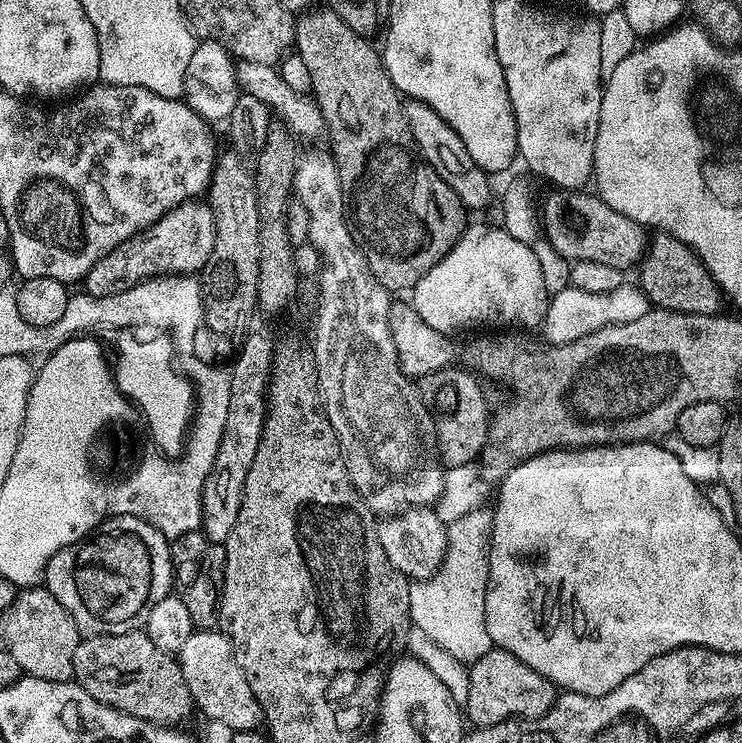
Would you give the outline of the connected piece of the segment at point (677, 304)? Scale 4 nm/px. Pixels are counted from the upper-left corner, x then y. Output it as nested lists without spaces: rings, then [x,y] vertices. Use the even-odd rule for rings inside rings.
[[[657,231],[655,235],[651,237],[648,251],[638,265],[638,285],[648,296],[649,303],[686,314],[717,315],[721,311],[722,291],[708,267],[700,261],[700,256],[689,244],[683,244],[668,232]]]

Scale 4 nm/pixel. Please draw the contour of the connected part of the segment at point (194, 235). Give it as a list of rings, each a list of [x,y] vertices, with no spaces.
[[[189,202],[180,205],[171,215],[163,216],[151,224],[145,232],[122,242],[110,254],[106,254],[94,266],[90,266],[88,275],[82,281],[85,293],[96,296],[118,294],[127,288],[151,280],[153,276],[186,276],[203,272],[214,246],[215,226],[212,211],[204,202]]]

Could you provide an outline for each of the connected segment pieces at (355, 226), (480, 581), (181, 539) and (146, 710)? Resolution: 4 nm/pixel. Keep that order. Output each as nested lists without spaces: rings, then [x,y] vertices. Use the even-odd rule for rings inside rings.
[[[309,10],[297,19],[294,52],[295,55],[302,58],[302,63],[305,64],[310,73],[310,82],[312,83],[311,95],[314,97],[317,106],[320,107],[320,113],[324,119],[326,137],[328,136],[329,142],[332,143],[332,145],[330,145],[330,151],[336,163],[338,178],[342,186],[344,214],[348,217],[348,226],[351,228],[352,236],[362,250],[362,254],[374,274],[374,278],[378,278],[378,282],[382,282],[382,286],[389,290],[395,290],[395,288],[411,290],[415,288],[416,283],[455,246],[458,238],[464,233],[466,227],[466,219],[464,220],[466,209],[464,203],[460,201],[458,194],[446,184],[441,176],[418,155],[416,143],[410,134],[410,126],[406,122],[404,100],[402,99],[401,93],[397,92],[394,82],[390,78],[390,74],[384,69],[384,62],[377,45],[375,48],[375,46],[372,45],[373,41],[369,39],[369,37],[354,34],[354,30],[350,30],[350,26],[346,26],[346,22],[342,22],[342,18],[338,18],[338,14],[327,10],[321,10],[321,12],[316,11],[317,10]]]
[[[479,506],[447,525],[448,545],[444,550],[444,560],[440,567],[424,580],[410,583],[410,614],[414,614],[417,626],[425,631],[434,642],[438,642],[447,653],[458,658],[463,664],[471,666],[482,654],[492,651],[494,645],[490,630],[486,630],[486,590],[490,570],[490,550],[492,549],[493,509]]]
[[[189,534],[175,537],[171,541],[174,592],[182,598],[182,602],[186,602],[186,610],[192,619],[193,629],[215,629],[222,616],[220,595],[226,587],[224,583],[226,554],[221,545],[213,544],[207,538],[195,540],[196,538],[195,535]]]
[[[147,632],[89,636],[74,650],[74,680],[98,702],[119,712],[151,720],[157,726],[176,726],[194,712],[194,703],[179,659],[158,650]]]

